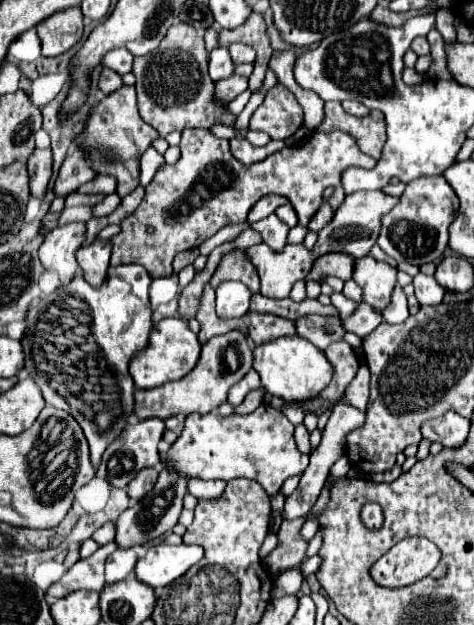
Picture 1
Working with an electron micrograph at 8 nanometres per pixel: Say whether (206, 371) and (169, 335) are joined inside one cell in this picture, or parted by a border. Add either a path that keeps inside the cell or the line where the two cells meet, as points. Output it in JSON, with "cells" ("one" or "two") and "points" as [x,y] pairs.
{"cells":"two","points":[[136,389],[154,389],[165,385],[165,383],[178,381],[188,376],[200,361],[202,344]]}

